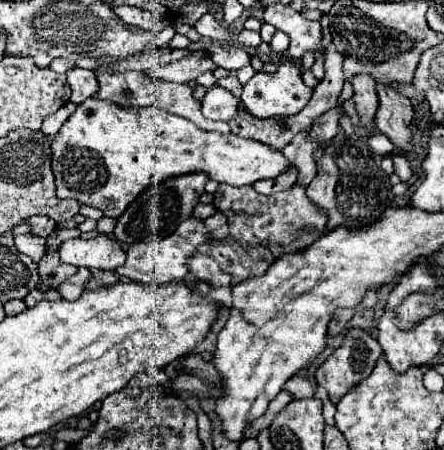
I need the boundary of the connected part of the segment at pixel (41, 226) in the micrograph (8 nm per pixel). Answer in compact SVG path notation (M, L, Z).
M34 215L34 217L28 217L26 223L30 225L30 233L33 236L48 237L54 229L56 229L56 223L46 217L46 215Z

